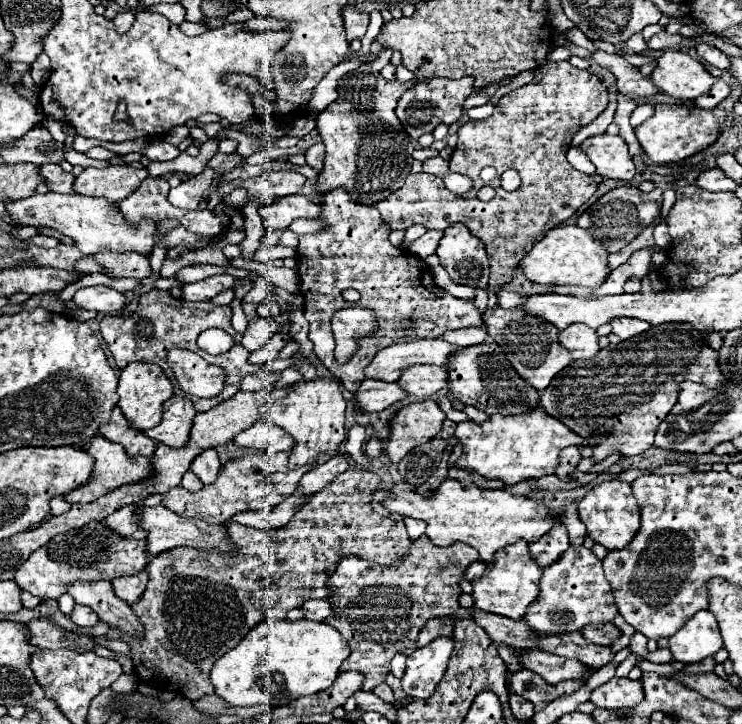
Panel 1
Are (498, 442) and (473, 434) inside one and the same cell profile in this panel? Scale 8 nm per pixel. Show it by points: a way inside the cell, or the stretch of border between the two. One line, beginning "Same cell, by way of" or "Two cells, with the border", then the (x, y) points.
Same cell, by way of (484, 444)

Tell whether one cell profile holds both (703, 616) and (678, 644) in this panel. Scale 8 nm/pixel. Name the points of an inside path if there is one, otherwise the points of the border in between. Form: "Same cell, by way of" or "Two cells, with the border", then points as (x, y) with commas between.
Same cell, by way of (693, 629)

